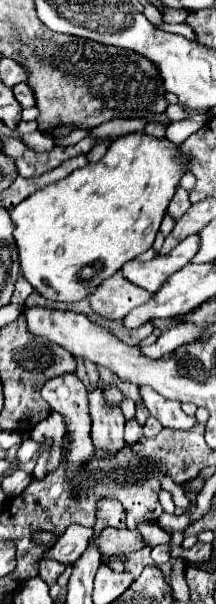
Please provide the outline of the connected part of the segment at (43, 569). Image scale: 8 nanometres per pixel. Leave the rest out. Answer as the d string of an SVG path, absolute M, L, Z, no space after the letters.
M43 559L43 561L39 563L39 577L41 577L47 585L53 585L63 571L65 571L65 565L59 563L59 561Z

